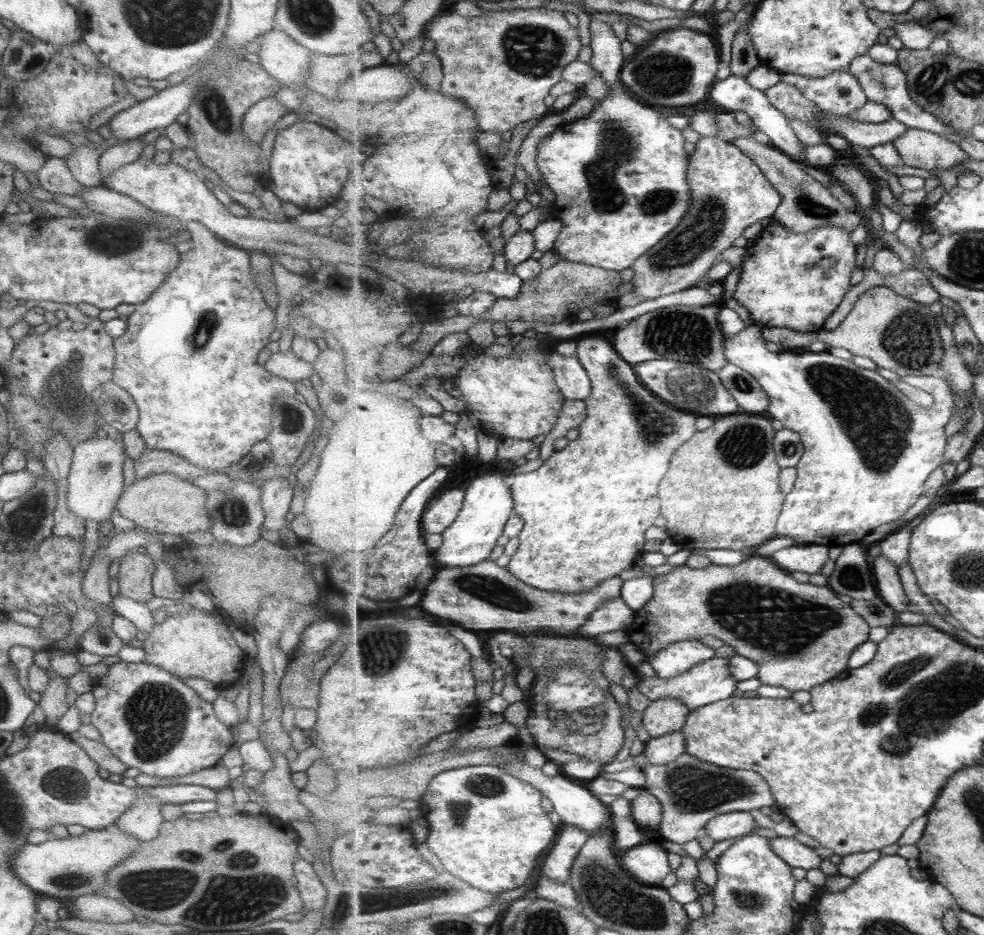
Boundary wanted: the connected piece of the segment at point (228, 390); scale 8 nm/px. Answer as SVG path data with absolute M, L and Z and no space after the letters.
M185 222L185 229L190 231L189 250L181 253L178 263L155 288L150 297L135 306L132 313L127 315L125 332L117 338L112 338L114 348L114 364L111 381L127 391L138 408L138 421L135 430L143 439L144 445L149 450L164 450L172 452L182 459L187 460L197 467L219 470L239 462L253 444L264 440L271 432L272 402L276 396L294 396L294 382L286 381L257 364L257 354L269 341L269 334L275 330L275 311L269 306L257 290L250 270L250 254L248 251L237 247L224 247L218 243L215 235L205 229L199 222Z

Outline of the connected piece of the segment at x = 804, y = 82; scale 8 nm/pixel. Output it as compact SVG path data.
M836 70L827 79L811 79L800 74L781 73L781 82L797 87L823 112L847 117L867 105L868 99L859 78L850 70Z

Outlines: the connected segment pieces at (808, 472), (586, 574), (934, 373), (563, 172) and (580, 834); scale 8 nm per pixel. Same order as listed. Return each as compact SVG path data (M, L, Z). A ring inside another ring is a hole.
M751 325L745 327L738 335L726 337L726 357L730 364L735 364L739 368L749 372L761 384L770 397L770 407L768 413L773 420L781 421L785 428L793 429L803 436L803 444L806 446L806 451L802 459L796 466L798 468L798 479L794 489L786 495L784 509L779 519L779 534L788 536L795 540L794 544L799 545L823 545L823 546L844 546L851 543L857 543L858 540L863 540L870 531L875 530L877 526L889 524L893 520L897 520L899 516L903 516L924 493L923 486L927 482L927 478L931 476L931 472L935 472L941 464L943 464L943 455L946 454L948 438L945 436L945 428L951 422L951 416L954 415L955 400L950 384L943 382L943 386L947 386L947 394L943 392L943 398L937 398L937 402L933 408L925 408L923 405L912 401L896 384L886 380L875 370L863 370L859 366L855 366L851 360L844 360L825 350L821 352L807 352L803 354L792 353L790 350L780 349L776 352L771 352L765 344L766 340L763 336L763 329L760 325Z
M598 333L576 339L577 357L592 380L592 395L586 400L589 412L578 437L567 448L555 451L533 472L513 475L509 481L514 492L515 513L525 521L519 551L508 569L518 580L547 592L587 593L603 582L619 577L623 570L638 564L644 553L645 532L662 514L659 484L669 472L673 454L697 432L697 416L681 412L657 398L637 376L634 366ZM669 438L669 450L655 450L655 444Z
M876 285L865 292L839 328L832 331L823 328L819 336L826 347L844 348L854 356L866 357L877 367L889 369L900 378L907 375L939 377L944 374L942 362L946 349L935 314L925 304L901 296L886 286Z
M592 18L589 24L593 68L609 86L602 100L596 100L588 116L577 122L565 123L563 132L554 131L555 138L543 139L538 144L536 164L546 185L554 192L551 218L563 224L563 231L555 241L554 250L560 258L606 268L610 271L632 268L635 261L671 234L687 216L691 187L687 180L690 154L686 150L681 130L673 128L665 114L633 102L625 92L622 80L627 58L623 56L623 42L616 35L613 24Z
M560 824L553 847L546 853L541 875L559 882L569 882L571 867L579 852L584 848L590 832L574 824Z

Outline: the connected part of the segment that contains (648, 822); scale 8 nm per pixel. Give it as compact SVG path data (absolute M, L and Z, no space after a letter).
M641 789L640 795L631 801L631 818L640 826L661 832L663 805L650 791Z

